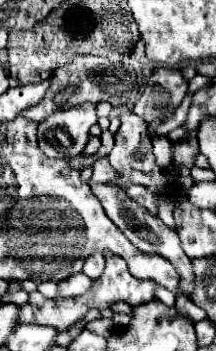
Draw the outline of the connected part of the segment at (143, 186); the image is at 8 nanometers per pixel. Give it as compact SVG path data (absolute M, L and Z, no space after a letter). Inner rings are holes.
M131 111L121 113L121 129L115 135L115 147L109 155L109 161L111 161L113 169L119 173L119 179L115 181L115 185L121 185L121 189L125 189L125 193L129 193L129 197L133 197L139 205L147 207L155 215L157 215L157 201L153 195L155 193L171 195L175 191L169 185L171 177L163 173L163 169L155 163L155 157L151 153L151 139L147 135L147 121ZM135 151L143 153L143 159L133 159Z

